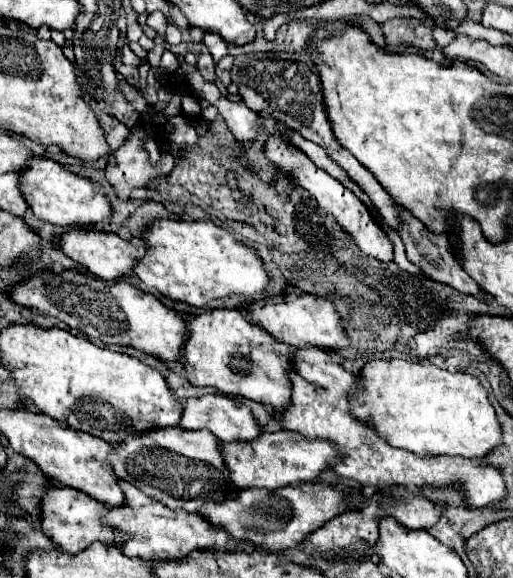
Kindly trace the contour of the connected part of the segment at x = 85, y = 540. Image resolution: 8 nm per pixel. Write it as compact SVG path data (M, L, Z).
M52 486L44 500L42 500L42 512L44 512L44 532L48 532L48 536L52 536L52 540L56 542L56 546L68 554L80 554L84 552L92 542L102 542L106 546L116 546L116 544L124 544L128 540L126 532L120 532L116 528L110 528L106 524L102 524L104 514L108 514L108 508L104 504L100 504L98 500L90 498L88 494L74 490L74 488L56 488Z

